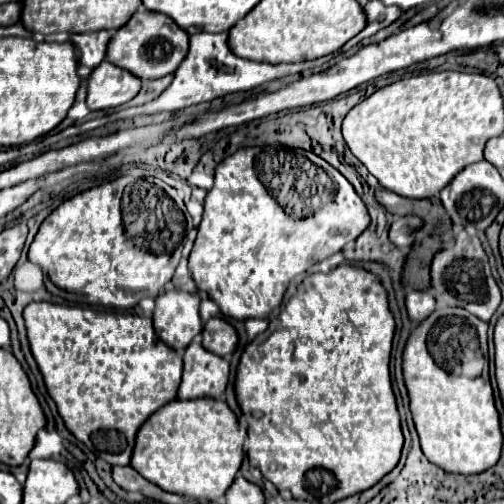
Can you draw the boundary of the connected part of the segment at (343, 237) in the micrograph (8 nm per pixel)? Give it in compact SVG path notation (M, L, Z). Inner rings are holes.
M267 145L267 147L245 147L245 149L239 149L237 153L233 153L233 155L225 157L225 159L223 159L223 161L221 161L221 163L217 165L217 169L215 169L215 185L213 185L213 189L209 191L209 195L205 197L205 213L203 213L203 221L201 221L201 225L199 225L199 235L197 235L197 239L195 239L195 247L193 247L191 255L189 255L189 269L191 269L191 273L193 273L193 279L195 279L197 287L199 287L201 291L205 291L205 293L207 293L207 295L209 295L209 297L211 297L211 299L213 299L213 301L215 301L215 303L219 305L219 309L221 309L221 311L223 311L225 315L229 315L229 317L235 317L235 319L249 319L249 317L267 317L267 315L269 315L269 313L271 313L273 309L277 309L277 307L281 305L281 301L283 301L283 295L285 295L285 289L287 289L287 285L289 285L289 281L291 281L291 279L295 279L297 275L303 275L303 273L305 273L305 271L307 271L307 269L309 269L311 265L315 265L315 263L321 263L321 261L323 261L323 259L327 259L329 255L333 255L333 253L341 251L341 249L343 249L343 247L345 247L345 245L347 245L349 241L355 241L355 239L357 239L357 237L359 237L359 235L361 235L361 233L363 233L363 231L367 229L367 225L369 225L369 213L367 213L367 207L363 205L361 197L359 197L359 195L355 193L353 185L351 185L351 183L349 183L349 181L347 181L347 179L345 179L345 177L343 177L343 175L339 173L339 171L335 171L333 167L329 167L329 171L327 171L327 165L329 165L329 163L327 163L325 159L319 159L319 157L317 157L315 153L311 153L311 151L301 151L301 149L281 147L281 145ZM257 159L259 159L259 169L275 169L275 173L259 173L259 171L255 169L255 163L257 163ZM315 173L327 173L327 177L331 177L331 181L327 181L327 185L315 185ZM307 177L311 179L311 185L315 185L315 187L321 187L321 193L323 193L323 197L321 197L321 207L319 207L319 197L315 197L315 187L311 189L311 187L307 187L307 185L305 185L305 183L307 183ZM287 183L289 183L289 185L293 185L293 187L297 187L297 189L293 189L293 191L307 191L307 193L309 193L309 199L311 199L311 201L293 201L293 195L291 195L291 193L285 193L285 185L287 185Z

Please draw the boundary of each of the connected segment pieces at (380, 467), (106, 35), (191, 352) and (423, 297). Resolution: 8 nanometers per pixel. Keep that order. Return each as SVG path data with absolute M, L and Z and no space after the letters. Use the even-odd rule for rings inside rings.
M339 265L329 273L307 275L285 311L245 347L235 391L249 423L247 455L279 491L287 489L295 499L335 503L373 487L395 469L403 431L389 373L393 335L395 319L381 279L363 267Z
M99 31L99 33L71 35L71 41L77 47L79 63L89 67L89 69L95 69L107 55L111 33L109 31Z
M191 343L183 355L183 381L179 399L221 397L229 383L229 361L207 351L201 343Z
M411 291L407 293L407 311L413 323L425 321L437 309L437 301L429 291Z

